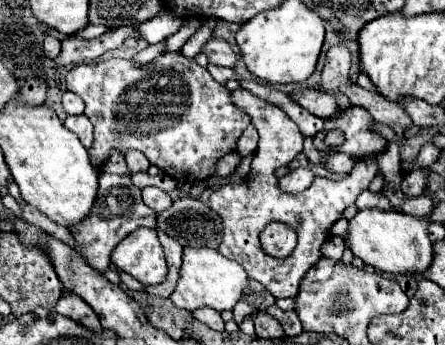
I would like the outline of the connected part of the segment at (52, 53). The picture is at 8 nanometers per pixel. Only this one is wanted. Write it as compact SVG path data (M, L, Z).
M46 35L44 39L44 53L48 59L56 59L60 53L60 39L56 39L54 35Z

